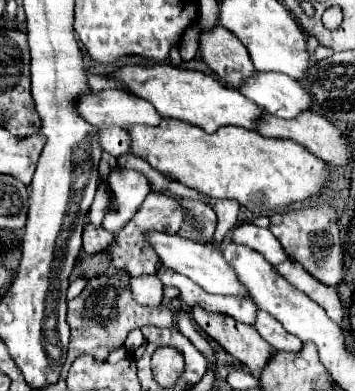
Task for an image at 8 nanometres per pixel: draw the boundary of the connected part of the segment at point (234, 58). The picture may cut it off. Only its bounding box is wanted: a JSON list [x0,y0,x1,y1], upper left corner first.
[199,25,255,87]

